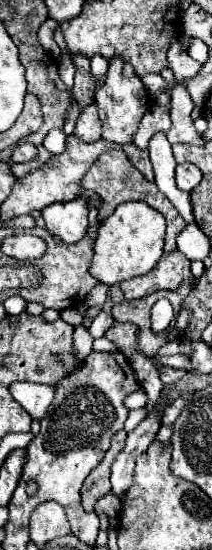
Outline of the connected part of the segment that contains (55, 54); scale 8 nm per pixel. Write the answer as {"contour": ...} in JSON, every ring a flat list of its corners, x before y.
{"contour":[[47,19,47,21,39,27,39,31,37,31,37,39,39,39,41,47,43,47,53,59,59,59,61,49,59,49,59,45,57,45,55,39,53,39,53,31,55,31,55,27,57,27,57,21]]}

